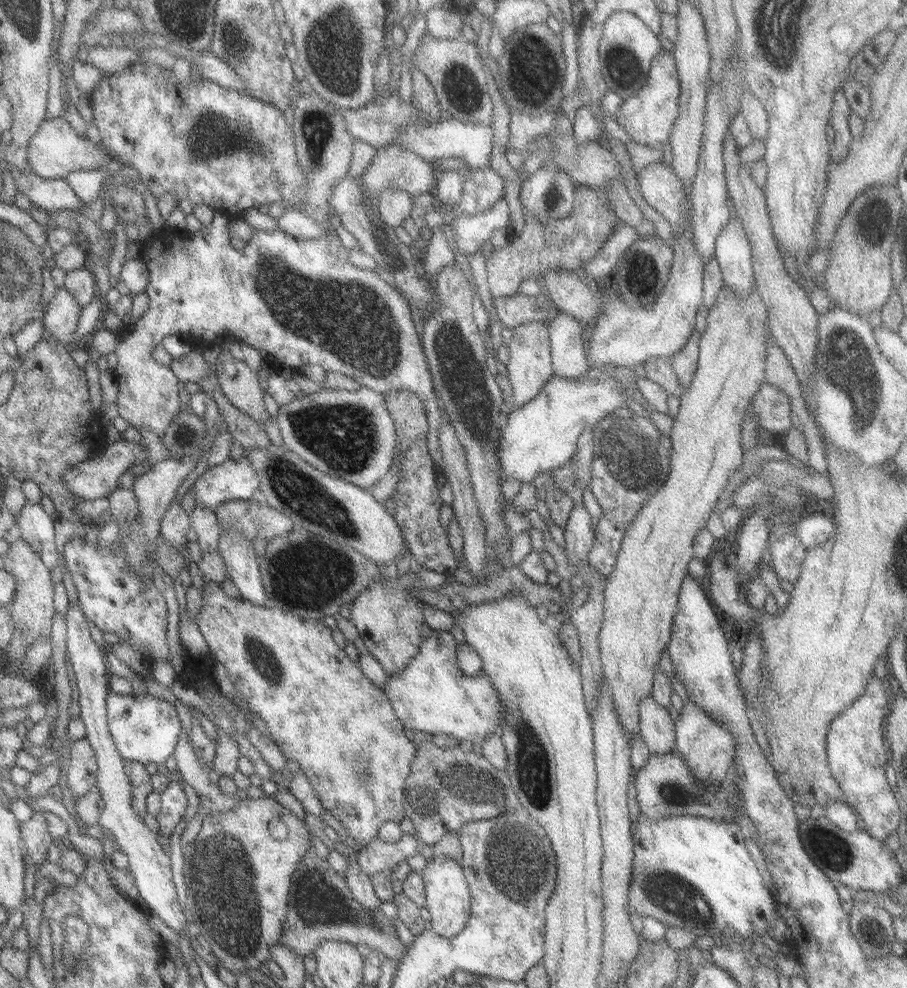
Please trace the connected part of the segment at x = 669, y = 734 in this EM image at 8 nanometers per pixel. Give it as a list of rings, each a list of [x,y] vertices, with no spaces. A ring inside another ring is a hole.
[[[647,696],[639,706],[639,734],[649,754],[668,754],[675,750],[675,722],[668,709]]]

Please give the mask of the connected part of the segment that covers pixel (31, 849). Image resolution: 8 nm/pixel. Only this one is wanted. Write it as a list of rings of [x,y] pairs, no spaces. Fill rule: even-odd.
[[[34,811],[28,822],[19,822],[19,828],[30,860],[36,867],[45,865],[48,862],[48,850],[51,848],[52,839],[44,813]]]

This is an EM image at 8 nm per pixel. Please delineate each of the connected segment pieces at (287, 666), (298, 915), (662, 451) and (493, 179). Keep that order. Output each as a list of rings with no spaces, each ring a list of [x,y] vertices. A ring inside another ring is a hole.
[[[206,577],[203,578],[201,597],[202,602],[197,614],[197,626],[200,633],[209,646],[212,656],[218,660],[228,672],[228,678],[240,692],[241,698],[246,702],[246,706],[251,710],[252,715],[260,718],[266,724],[266,733],[279,746],[282,754],[288,760],[294,760],[306,774],[306,778],[314,789],[315,795],[319,798],[322,806],[330,812],[335,819],[342,823],[342,827],[350,834],[350,838],[358,842],[360,849],[364,849],[374,837],[378,835],[378,829],[386,821],[400,822],[405,814],[405,784],[406,777],[412,772],[413,758],[417,754],[417,743],[406,737],[405,726],[398,720],[392,708],[391,702],[387,699],[385,692],[378,688],[373,682],[364,676],[359,667],[359,663],[353,662],[348,655],[334,642],[333,634],[328,626],[321,620],[300,619],[285,610],[274,610],[266,606],[258,606],[243,599],[231,598],[222,591],[222,587],[217,582],[212,582]]]
[[[310,851],[304,855],[304,859],[298,865],[298,871],[294,872],[290,879],[290,896],[288,896],[288,908],[286,911],[286,920],[283,922],[281,935],[278,937],[277,944],[286,946],[294,951],[300,957],[311,956],[314,950],[318,948],[321,942],[329,938],[335,941],[344,941],[353,945],[367,946],[370,951],[378,951],[388,960],[401,961],[408,950],[408,946],[399,939],[393,919],[386,916],[381,909],[370,913],[364,909],[360,903],[356,902],[348,889],[347,882],[326,862],[317,856],[317,851]]]
[[[629,408],[617,409],[602,419],[594,430],[594,458],[590,488],[602,508],[604,523],[595,525],[595,541],[588,553],[588,564],[607,577],[614,568],[626,529],[642,505],[666,482],[670,472],[671,440],[647,418]]]
[[[490,166],[472,171],[471,177],[464,181],[461,199],[456,204],[462,215],[486,212],[504,194],[504,181]]]

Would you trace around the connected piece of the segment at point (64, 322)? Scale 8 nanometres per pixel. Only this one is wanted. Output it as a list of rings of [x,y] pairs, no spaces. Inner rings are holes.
[[[62,286],[56,287],[53,299],[45,305],[41,318],[44,321],[45,334],[60,341],[64,347],[75,344],[74,333],[81,308],[72,295]]]

